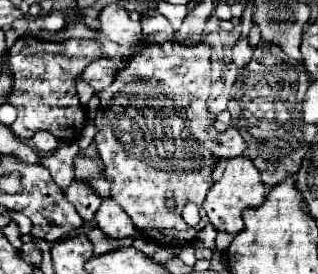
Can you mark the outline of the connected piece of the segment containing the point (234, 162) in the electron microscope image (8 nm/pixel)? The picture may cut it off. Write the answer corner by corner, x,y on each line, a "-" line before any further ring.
236,156
236,158
226,158
226,168
222,172
222,178
212,184
212,188
206,194
204,200
204,210
210,218
210,224
216,230
224,230
230,234
238,234
244,228
242,222
242,210
248,206
260,206
264,196
268,192
268,184
262,182
260,170
252,164
250,158
246,156

